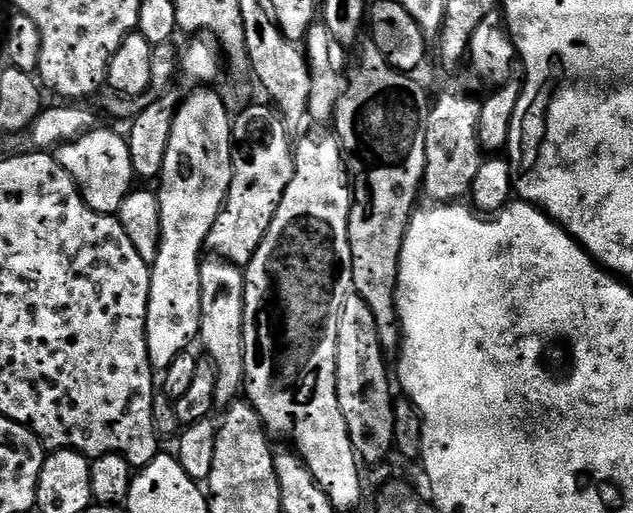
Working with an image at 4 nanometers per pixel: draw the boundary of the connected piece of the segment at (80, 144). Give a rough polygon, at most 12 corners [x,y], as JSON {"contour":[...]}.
{"contour":[[98,126],[56,149],[91,210],[134,191],[128,139]]}

